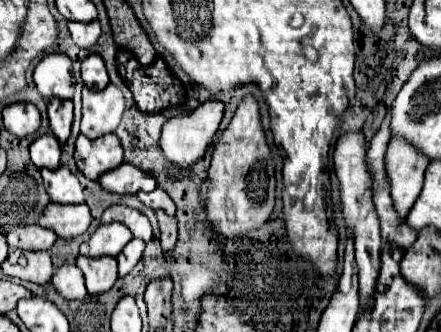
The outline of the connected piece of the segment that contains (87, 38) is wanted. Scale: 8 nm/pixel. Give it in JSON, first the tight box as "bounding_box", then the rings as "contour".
{"bounding_box":[68,20,100,48],"contour":[[[92,20],[92,22],[68,22],[68,30],[72,34],[74,44],[78,44],[80,48],[90,48],[96,44],[98,36],[100,36],[100,22]]]}

